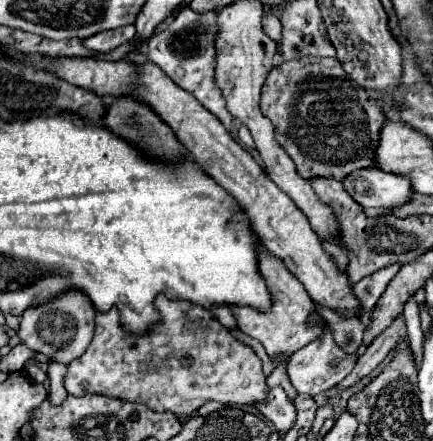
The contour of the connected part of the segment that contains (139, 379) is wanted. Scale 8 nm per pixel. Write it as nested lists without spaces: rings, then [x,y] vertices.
[[[163,293],[155,297],[153,305],[159,311],[159,321],[147,333],[141,335],[133,335],[121,325],[121,315],[117,307],[105,313],[97,311],[91,345],[81,357],[77,357],[67,365],[67,375],[65,375],[67,393],[71,395],[101,393],[117,399],[143,403],[153,411],[173,411],[179,417],[193,415],[205,401],[211,399],[219,403],[241,403],[241,405],[265,399],[267,385],[265,385],[261,359],[253,353],[251,347],[237,341],[227,331],[227,327],[223,327],[213,315],[209,315],[201,305],[195,307],[189,301],[167,299]]]

